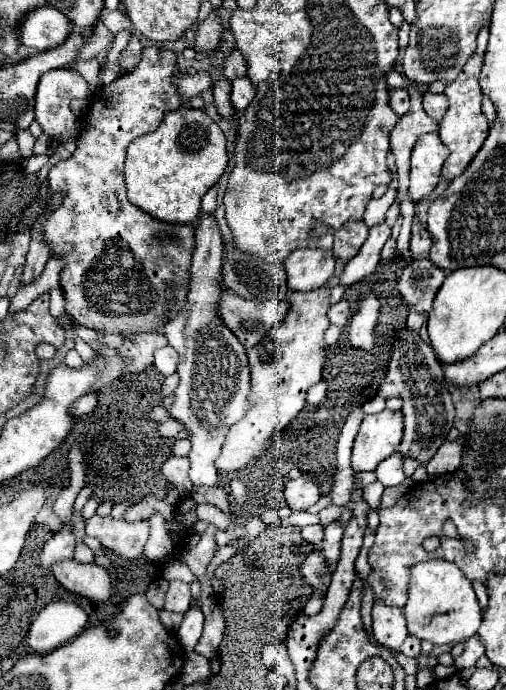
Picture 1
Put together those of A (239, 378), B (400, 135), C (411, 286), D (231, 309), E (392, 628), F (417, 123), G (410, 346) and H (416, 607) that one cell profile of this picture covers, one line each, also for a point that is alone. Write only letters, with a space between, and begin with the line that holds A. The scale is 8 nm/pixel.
A
B F
C
D
E
G
H

